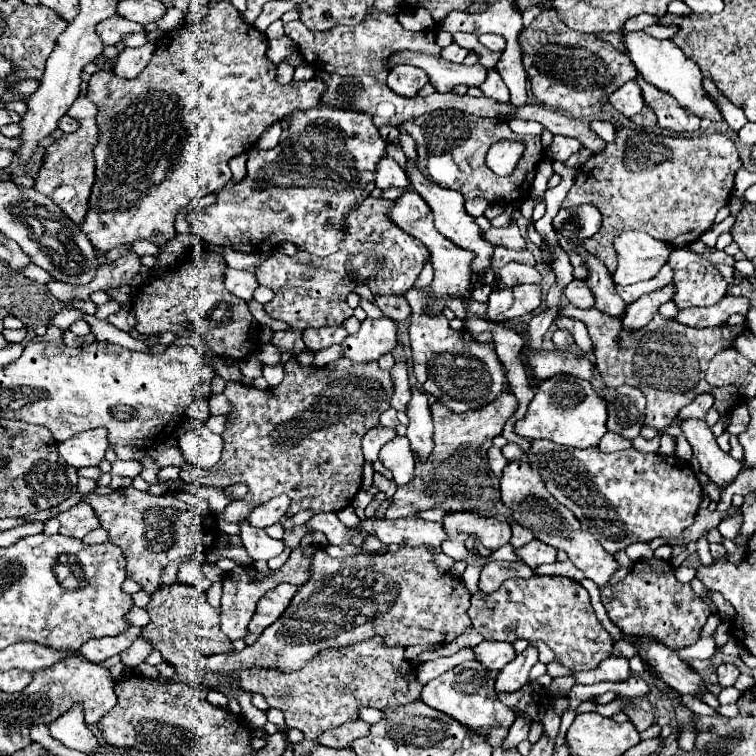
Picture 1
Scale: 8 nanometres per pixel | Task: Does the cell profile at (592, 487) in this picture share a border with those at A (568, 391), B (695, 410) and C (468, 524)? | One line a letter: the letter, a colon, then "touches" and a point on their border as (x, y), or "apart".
A: touches (565, 444)
B: apart
C: apart

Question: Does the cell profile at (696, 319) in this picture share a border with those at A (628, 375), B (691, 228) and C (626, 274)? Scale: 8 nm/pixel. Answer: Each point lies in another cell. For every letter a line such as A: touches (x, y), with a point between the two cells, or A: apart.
A: touches (697, 327)
B: apart
C: apart

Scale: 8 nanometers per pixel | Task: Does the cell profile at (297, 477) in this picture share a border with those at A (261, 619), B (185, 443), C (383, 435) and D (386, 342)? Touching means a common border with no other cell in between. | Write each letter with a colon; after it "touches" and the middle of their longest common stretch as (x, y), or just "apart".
A: apart
B: touches (216, 463)
C: touches (362, 439)
D: touches (358, 362)

